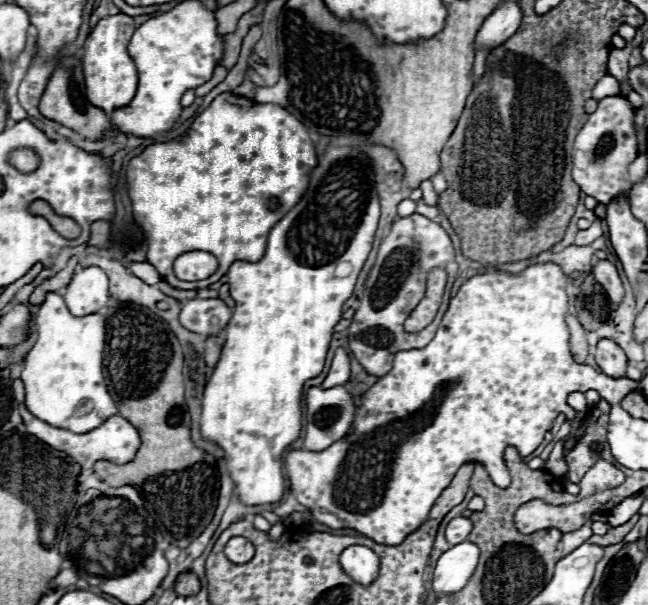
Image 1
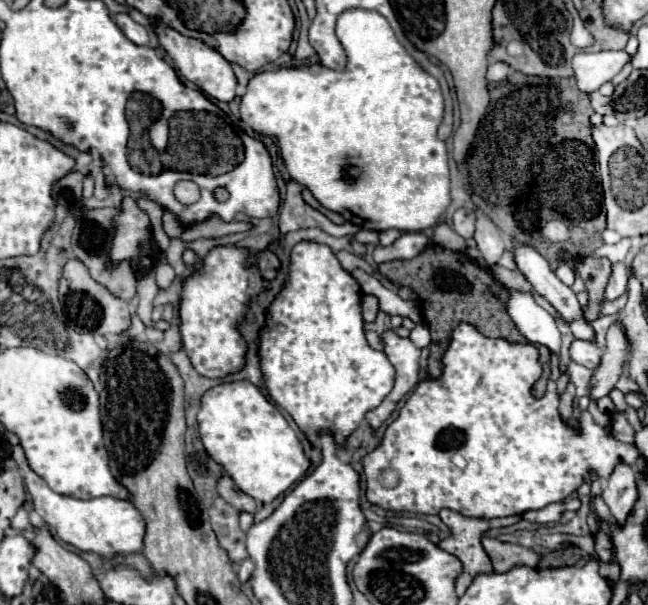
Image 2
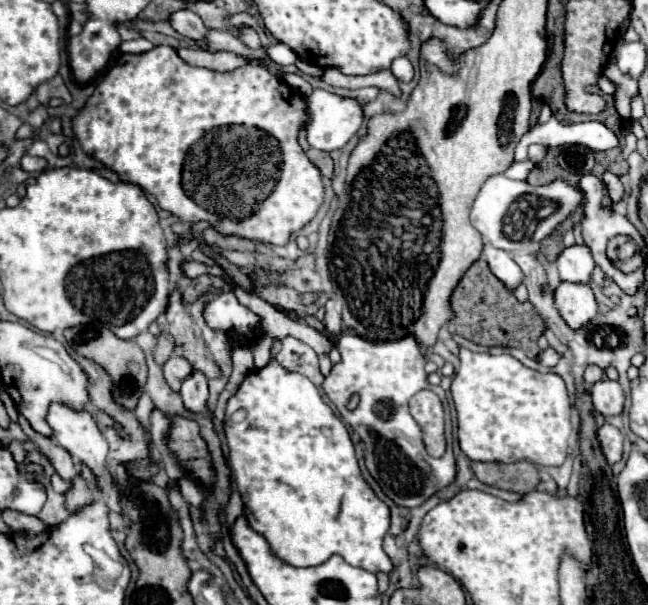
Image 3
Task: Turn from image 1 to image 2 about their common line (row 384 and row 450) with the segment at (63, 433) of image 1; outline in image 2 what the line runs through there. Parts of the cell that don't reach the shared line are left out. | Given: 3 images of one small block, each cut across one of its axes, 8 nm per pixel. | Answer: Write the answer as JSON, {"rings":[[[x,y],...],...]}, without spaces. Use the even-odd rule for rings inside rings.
{"rings":[[[14,446],[14,460],[24,476],[26,488],[34,500],[34,510],[36,514],[46,522],[46,526],[58,534],[60,540],[76,546],[78,550],[92,550],[98,552],[100,556],[108,558],[114,556],[118,552],[140,552],[144,546],[144,530],[146,530],[146,522],[142,518],[142,514],[132,506],[132,502],[122,502],[118,498],[110,498],[110,496],[100,496],[100,498],[92,498],[92,500],[80,500],[80,498],[72,498],[72,496],[64,496],[58,494],[54,490],[48,488],[48,484],[30,470],[24,450],[22,446]]]}

